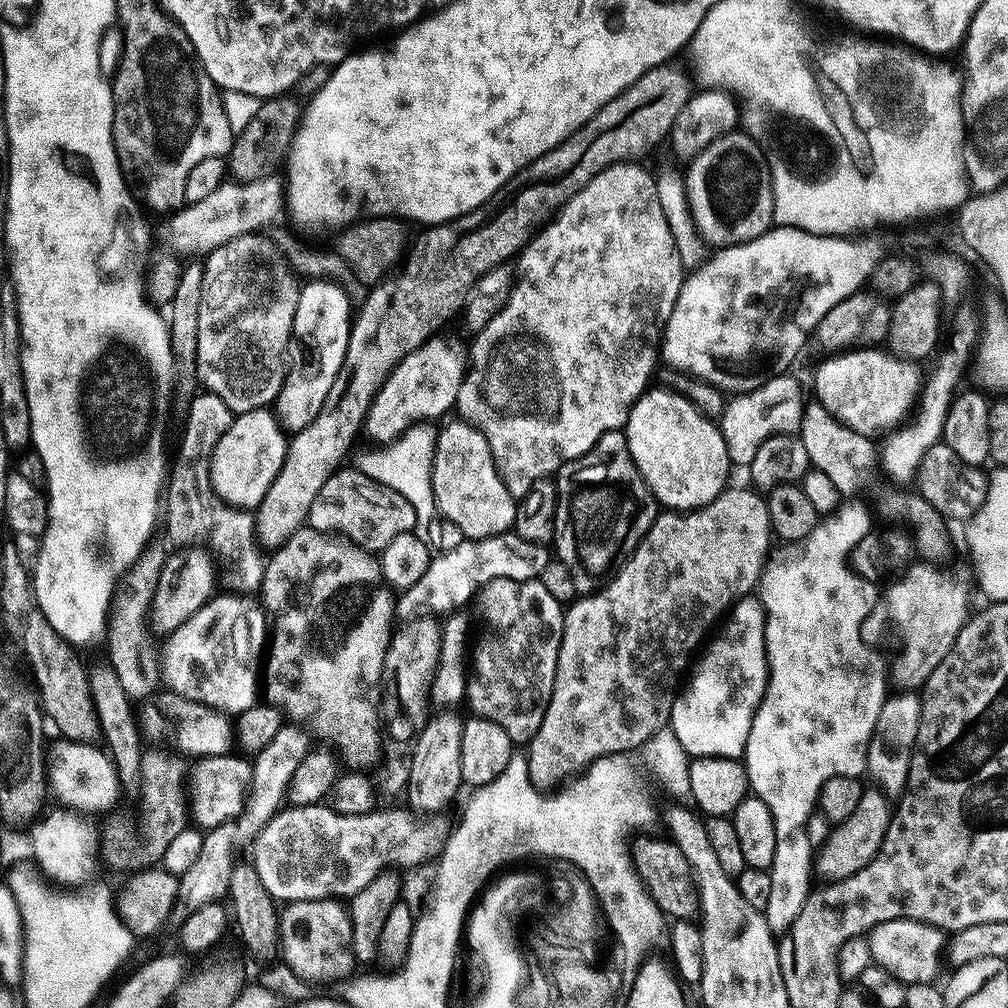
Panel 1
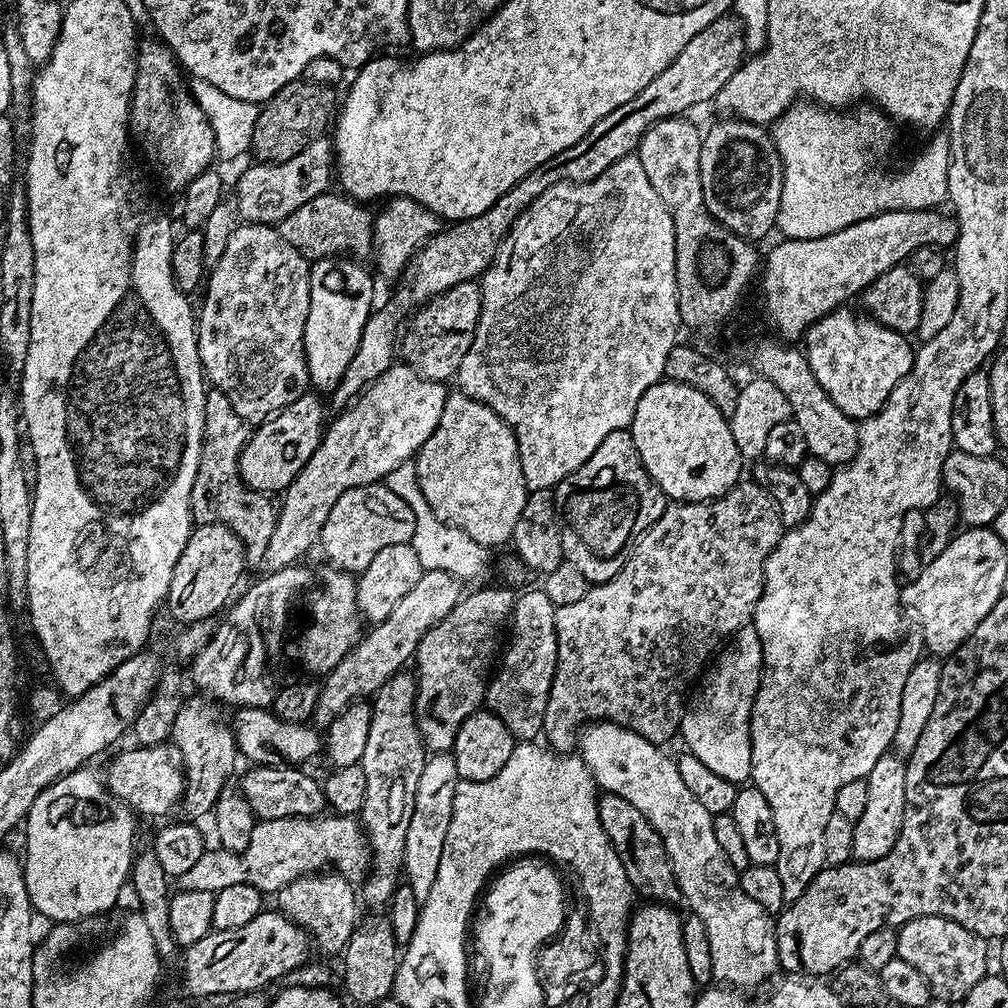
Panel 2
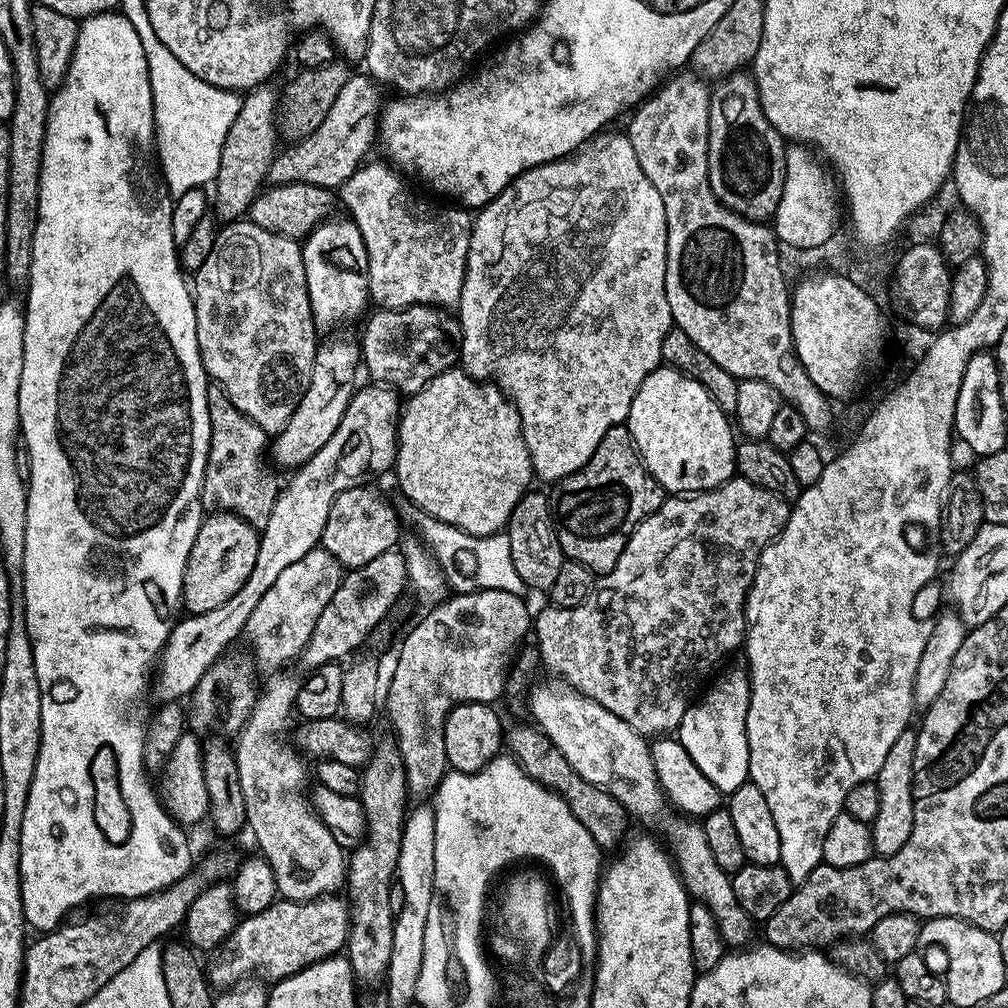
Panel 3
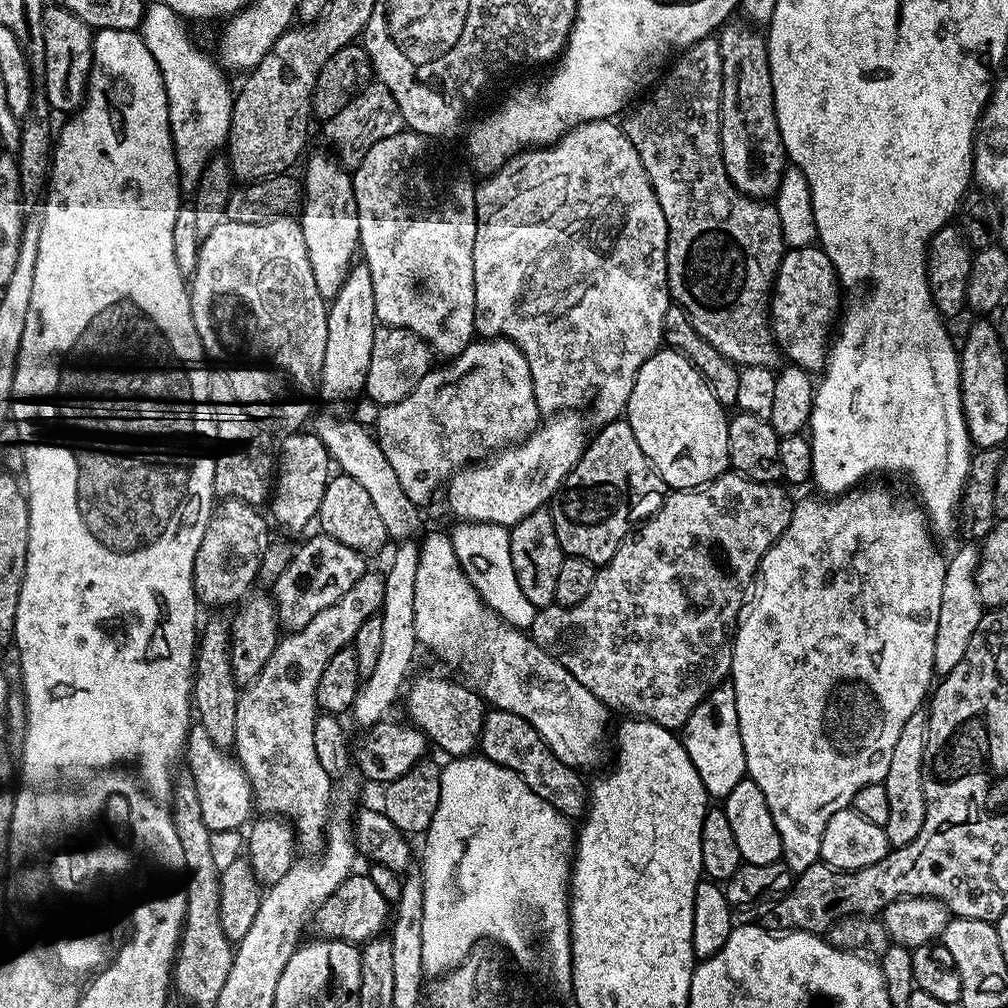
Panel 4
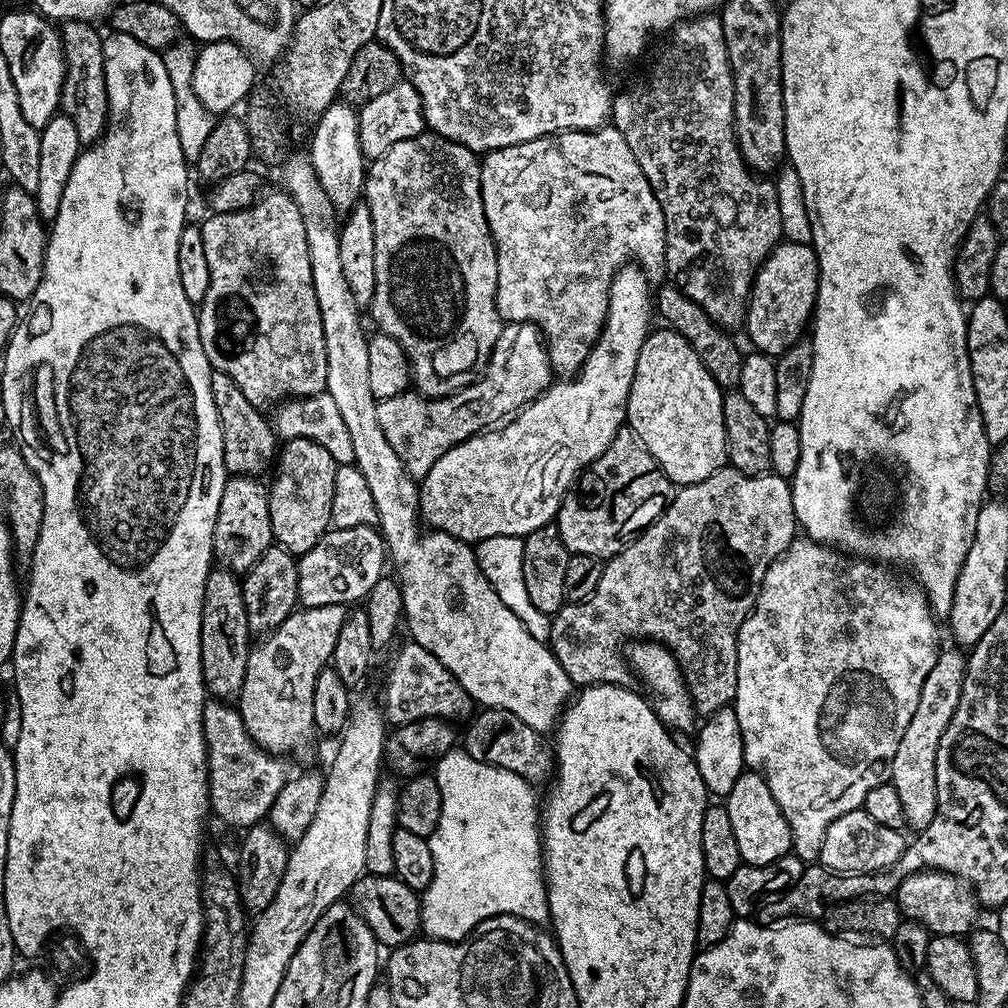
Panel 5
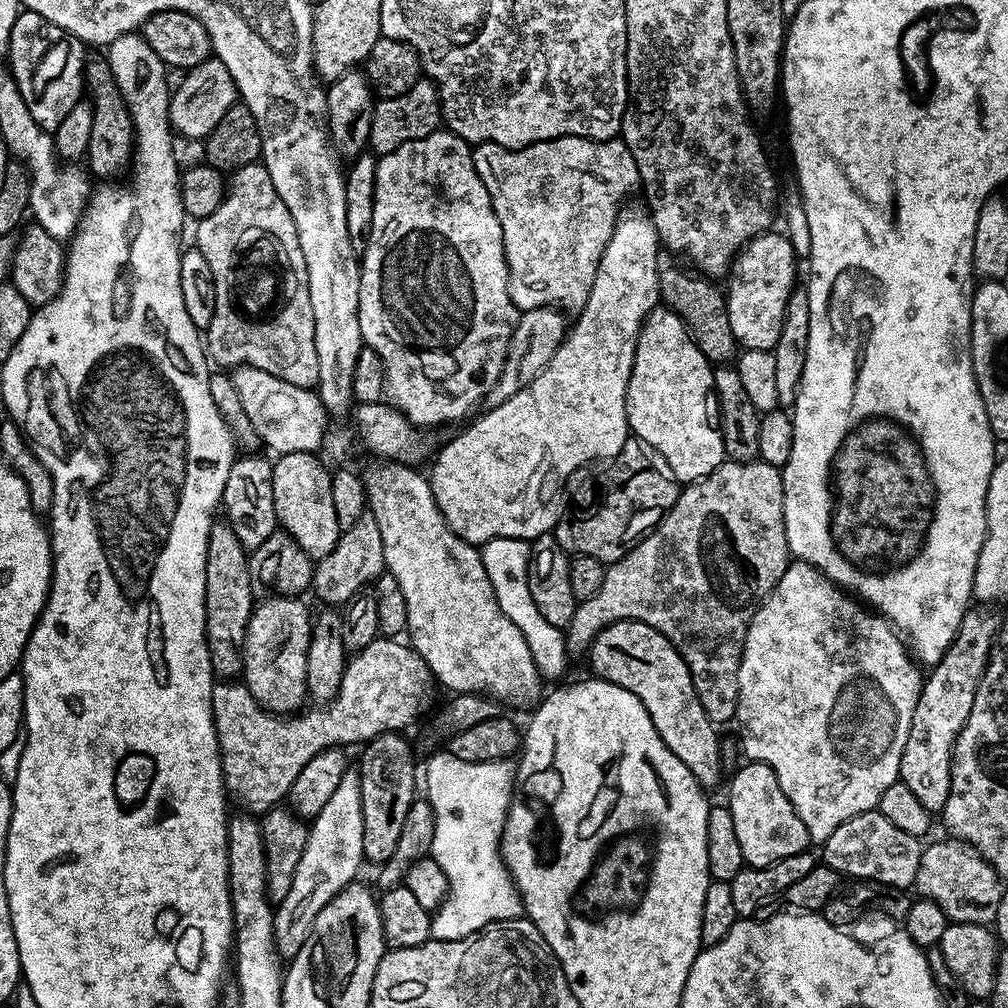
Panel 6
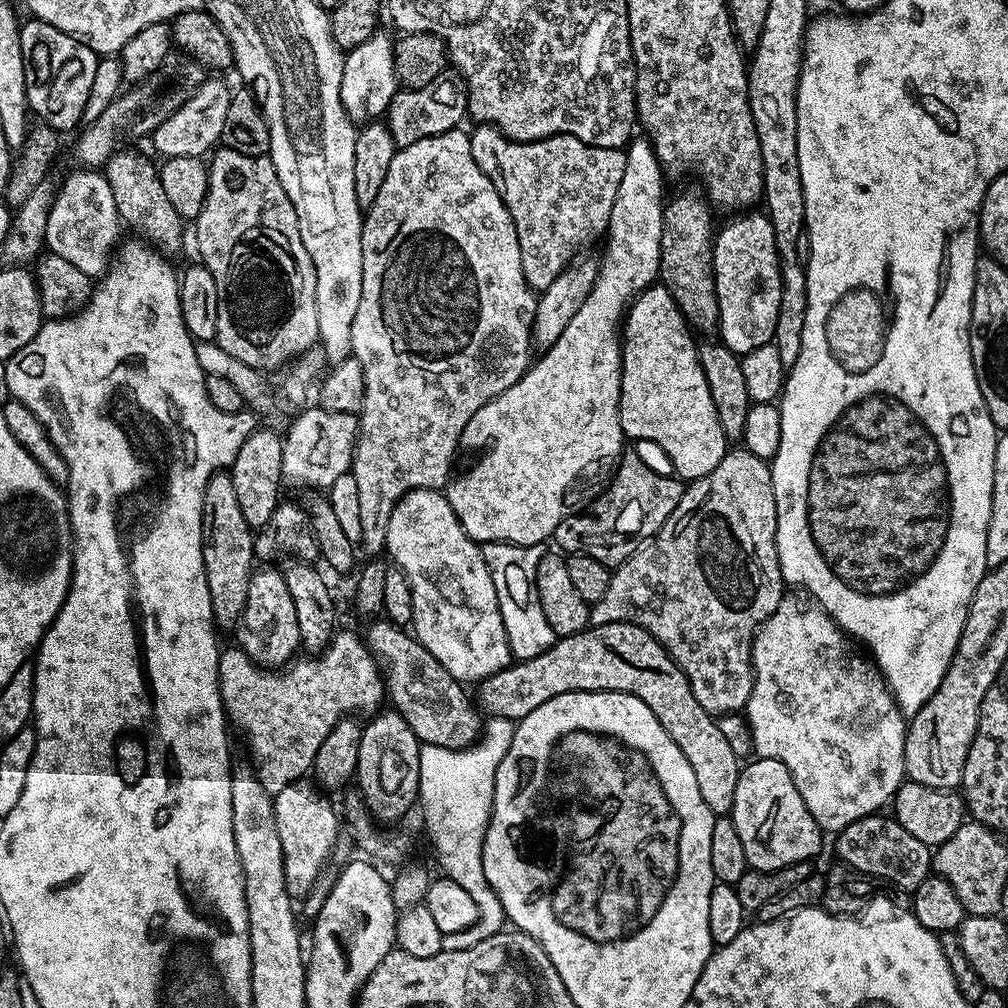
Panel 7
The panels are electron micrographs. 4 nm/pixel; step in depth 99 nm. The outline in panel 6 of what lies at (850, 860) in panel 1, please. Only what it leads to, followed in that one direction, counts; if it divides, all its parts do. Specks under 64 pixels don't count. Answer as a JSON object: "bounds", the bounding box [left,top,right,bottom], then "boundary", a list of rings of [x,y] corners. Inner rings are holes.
{"bounds":[899,607,1001,814],"boundary":[[[969,607],[958,626],[958,634],[952,639],[952,645],[944,651],[937,664],[931,665],[929,672],[932,673],[929,676],[927,673],[923,681],[910,734],[902,750],[899,783],[910,786],[914,798],[926,806],[929,814],[943,813],[946,798],[950,798],[952,747],[966,718],[970,718],[976,687],[988,665],[988,656],[1000,630],[1001,617],[996,617],[988,608],[991,607]]]}

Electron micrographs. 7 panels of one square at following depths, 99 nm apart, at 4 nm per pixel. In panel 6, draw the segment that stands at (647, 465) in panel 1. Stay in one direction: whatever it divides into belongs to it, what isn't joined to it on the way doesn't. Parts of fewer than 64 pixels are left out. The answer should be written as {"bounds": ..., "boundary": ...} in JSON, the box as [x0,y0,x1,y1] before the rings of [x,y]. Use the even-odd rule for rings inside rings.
{"bounds":[626,306,726,482],"boundary":[[[658,306],[644,319],[638,345],[638,362],[632,367],[632,377],[626,390],[628,426],[631,435],[651,449],[666,465],[667,471],[680,482],[700,480],[726,459],[718,423],[713,371],[713,365],[708,363],[702,350],[698,350],[678,314],[666,306]]]}

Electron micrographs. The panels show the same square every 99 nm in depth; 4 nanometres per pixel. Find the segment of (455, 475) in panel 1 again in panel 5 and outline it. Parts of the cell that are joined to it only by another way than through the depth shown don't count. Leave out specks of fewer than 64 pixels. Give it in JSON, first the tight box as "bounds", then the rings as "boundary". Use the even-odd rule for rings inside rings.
{"bounds":[377,323,550,478],"boundary":[[[509,323],[501,327],[500,337],[487,364],[484,365],[484,371],[479,373],[471,384],[467,384],[465,388],[459,388],[457,392],[452,392],[448,396],[429,398],[409,390],[394,398],[377,400],[378,426],[382,426],[382,434],[386,434],[386,442],[394,446],[394,454],[402,458],[409,474],[413,478],[423,478],[430,470],[430,466],[434,466],[434,462],[438,462],[438,458],[442,458],[446,450],[507,421],[521,408],[539,398],[545,388],[549,387],[548,376],[550,377],[548,349],[544,343],[544,335],[540,333],[539,328],[535,324]]]}

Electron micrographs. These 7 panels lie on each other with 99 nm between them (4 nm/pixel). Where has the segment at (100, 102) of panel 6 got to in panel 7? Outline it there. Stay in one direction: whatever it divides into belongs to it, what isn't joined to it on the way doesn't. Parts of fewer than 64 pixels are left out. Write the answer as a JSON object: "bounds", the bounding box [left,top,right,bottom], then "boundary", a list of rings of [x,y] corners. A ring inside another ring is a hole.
{"bounds":[102,151,185,253],"boundary":[[[113,151],[102,171],[104,177],[110,182],[110,190],[114,190],[114,202],[121,221],[128,224],[145,241],[150,242],[151,247],[161,253],[176,252],[180,243],[184,240],[185,221],[170,206],[170,198],[166,198],[166,190],[162,190],[160,175],[157,165],[151,164],[140,152]]]}

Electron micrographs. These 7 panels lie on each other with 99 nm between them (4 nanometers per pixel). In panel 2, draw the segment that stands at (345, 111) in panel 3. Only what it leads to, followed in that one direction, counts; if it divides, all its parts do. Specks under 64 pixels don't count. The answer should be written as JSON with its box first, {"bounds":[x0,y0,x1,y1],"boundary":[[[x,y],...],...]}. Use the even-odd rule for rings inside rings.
{"bounds":[235,138,334,226],"boundary":[[[317,138],[289,160],[273,164],[256,162],[253,165],[241,174],[236,184],[235,211],[241,221],[276,226],[298,206],[310,202],[310,198],[329,191],[328,182],[334,178],[334,148],[324,138]]]}

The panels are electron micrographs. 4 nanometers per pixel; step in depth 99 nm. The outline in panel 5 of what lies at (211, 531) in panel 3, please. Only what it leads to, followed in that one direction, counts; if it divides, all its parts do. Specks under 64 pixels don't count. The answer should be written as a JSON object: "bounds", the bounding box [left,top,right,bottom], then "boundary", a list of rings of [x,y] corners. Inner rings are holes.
{"bounds":[212,475,274,574],"boundary":[[[229,475],[222,490],[222,502],[218,502],[218,518],[214,522],[212,555],[225,569],[235,574],[245,574],[258,562],[261,554],[274,544],[268,505],[269,489],[255,476]]]}

